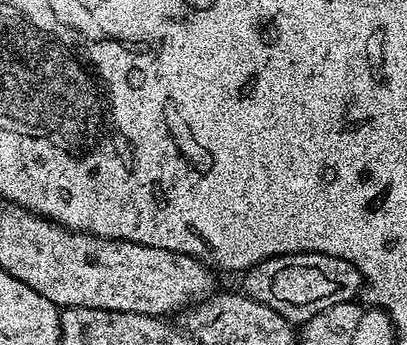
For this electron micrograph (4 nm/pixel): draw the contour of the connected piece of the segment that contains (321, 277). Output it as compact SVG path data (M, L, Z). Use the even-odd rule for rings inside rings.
M309 251L263 259L249 271L243 272L242 279L244 279L243 294L274 309L274 313L278 313L293 325L305 323L310 317L334 305L353 302L360 287L362 291L365 286L360 271L354 265L350 265L350 261L342 257L330 257Z

